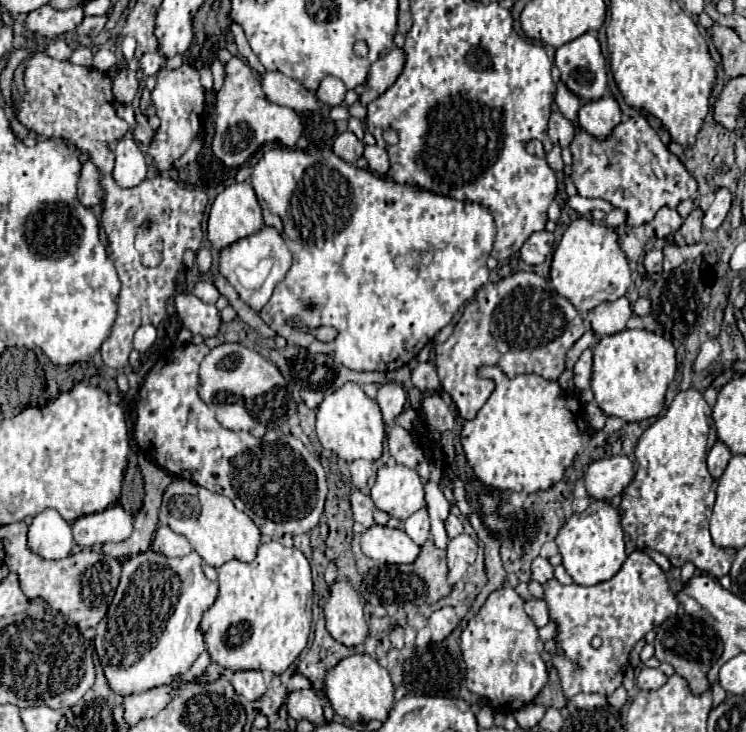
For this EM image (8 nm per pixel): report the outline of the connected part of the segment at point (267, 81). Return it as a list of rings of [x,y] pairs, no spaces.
[[[264,72],[262,90],[270,102],[288,106],[296,112],[316,110],[318,106],[318,98],[310,90],[306,90],[294,78],[284,76],[282,72]]]

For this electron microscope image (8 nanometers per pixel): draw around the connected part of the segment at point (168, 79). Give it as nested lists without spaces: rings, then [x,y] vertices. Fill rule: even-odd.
[[[182,64],[176,70],[166,70],[166,68],[158,70],[156,88],[152,90],[152,104],[162,124],[156,130],[148,152],[154,158],[156,168],[160,172],[166,172],[172,168],[172,162],[178,160],[190,148],[192,140],[202,134],[202,114],[206,100],[198,72],[188,64]]]

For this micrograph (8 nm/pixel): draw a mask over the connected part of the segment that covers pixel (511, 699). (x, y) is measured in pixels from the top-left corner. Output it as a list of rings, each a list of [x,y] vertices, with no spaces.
[[[508,584],[494,590],[480,612],[462,630],[460,650],[466,662],[468,690],[486,698],[496,712],[520,710],[530,704],[548,682],[546,664],[542,660],[544,644],[538,638],[532,618],[524,612],[524,600]]]

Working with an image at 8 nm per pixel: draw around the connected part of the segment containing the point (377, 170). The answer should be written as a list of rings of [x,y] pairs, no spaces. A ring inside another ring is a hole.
[[[366,146],[364,158],[368,160],[368,166],[374,174],[384,176],[388,172],[388,152],[380,146]]]

